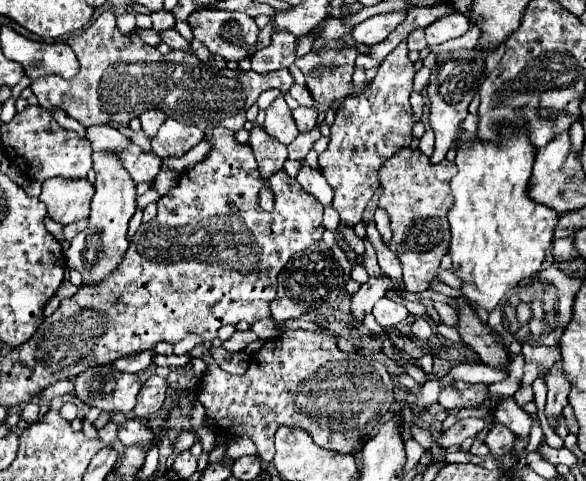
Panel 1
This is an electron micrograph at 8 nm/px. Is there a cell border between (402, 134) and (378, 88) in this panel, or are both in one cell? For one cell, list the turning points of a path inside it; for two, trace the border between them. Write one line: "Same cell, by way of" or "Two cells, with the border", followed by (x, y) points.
Same cell, by way of (390, 121)

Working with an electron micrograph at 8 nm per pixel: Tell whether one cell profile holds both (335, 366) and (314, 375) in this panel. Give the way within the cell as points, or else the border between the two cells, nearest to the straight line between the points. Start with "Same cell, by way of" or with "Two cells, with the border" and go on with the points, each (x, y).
Same cell, by way of (327, 368)

